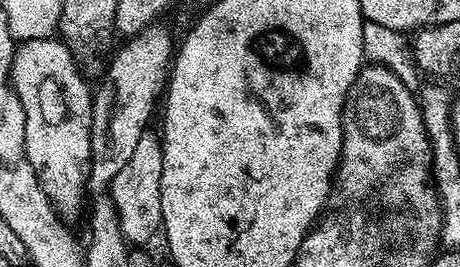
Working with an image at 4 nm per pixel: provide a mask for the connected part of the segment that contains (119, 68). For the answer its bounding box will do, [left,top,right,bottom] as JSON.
[86,23,174,195]

